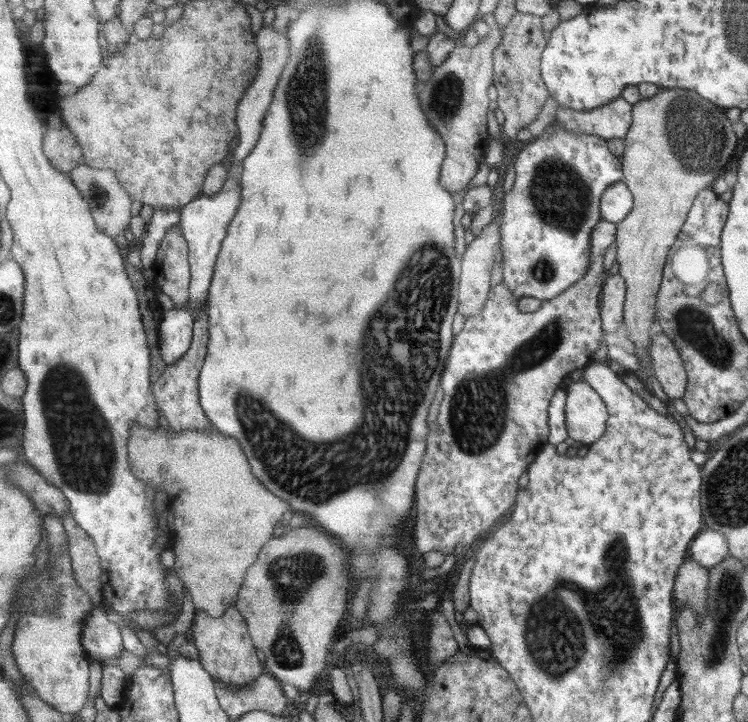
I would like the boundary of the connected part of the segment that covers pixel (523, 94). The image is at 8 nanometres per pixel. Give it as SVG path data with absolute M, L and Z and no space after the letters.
M515 14L509 26L504 30L500 45L494 52L494 86L498 93L498 106L504 113L502 126L503 138L515 142L515 134L529 126L547 100L548 92L540 77L540 56L545 46L540 17L535 15Z

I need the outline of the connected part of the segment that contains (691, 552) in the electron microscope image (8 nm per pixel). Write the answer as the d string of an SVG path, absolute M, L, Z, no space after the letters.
M703 528L691 539L687 554L706 569L719 564L724 554L727 554L724 538L719 532Z

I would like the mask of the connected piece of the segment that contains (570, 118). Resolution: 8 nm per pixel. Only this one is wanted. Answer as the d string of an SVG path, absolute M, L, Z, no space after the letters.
M617 97L607 104L587 111L576 111L558 106L555 111L555 120L562 128L575 134L590 134L605 140L623 139L632 121L631 109L632 104Z

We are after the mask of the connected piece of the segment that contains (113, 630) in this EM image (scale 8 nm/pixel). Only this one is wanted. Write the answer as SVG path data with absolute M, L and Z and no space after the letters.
M95 615L83 624L82 641L91 660L102 662L118 658L125 650L122 628L102 615Z

